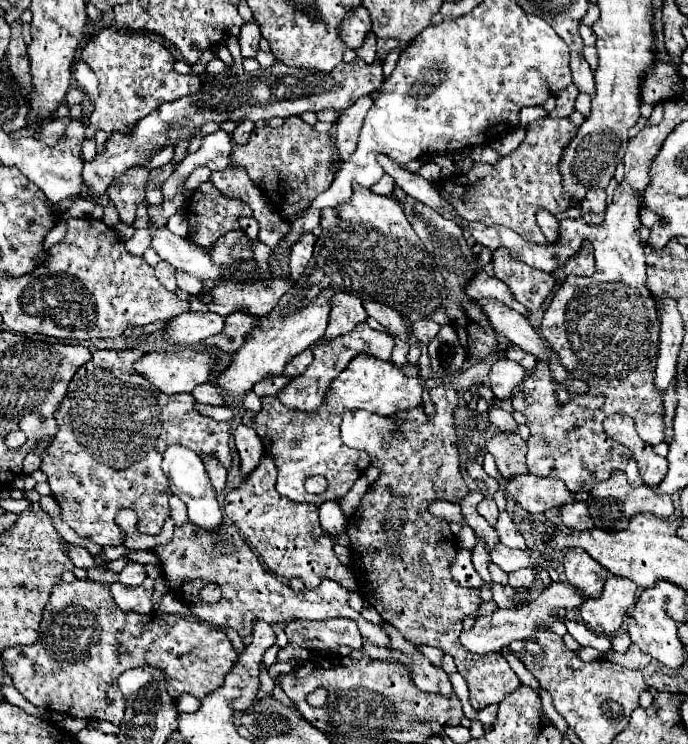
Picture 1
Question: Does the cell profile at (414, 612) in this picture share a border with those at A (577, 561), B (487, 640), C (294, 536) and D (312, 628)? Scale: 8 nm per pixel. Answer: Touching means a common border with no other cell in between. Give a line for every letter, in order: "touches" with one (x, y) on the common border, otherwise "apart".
A: apart
B: touches (470, 651)
C: touches (354, 576)
D: apart

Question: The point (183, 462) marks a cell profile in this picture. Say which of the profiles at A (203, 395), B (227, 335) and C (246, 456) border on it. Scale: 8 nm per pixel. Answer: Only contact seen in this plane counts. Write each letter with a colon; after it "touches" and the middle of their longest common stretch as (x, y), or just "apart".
A: apart
B: apart
C: apart

